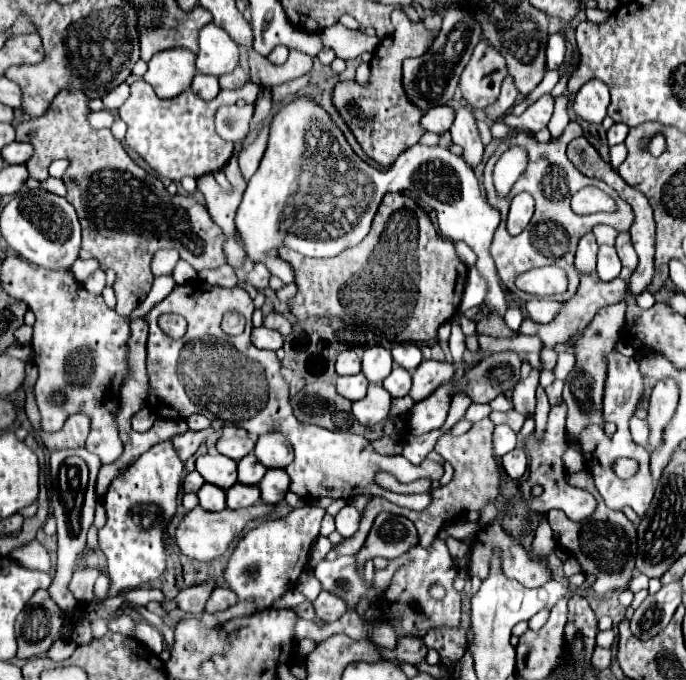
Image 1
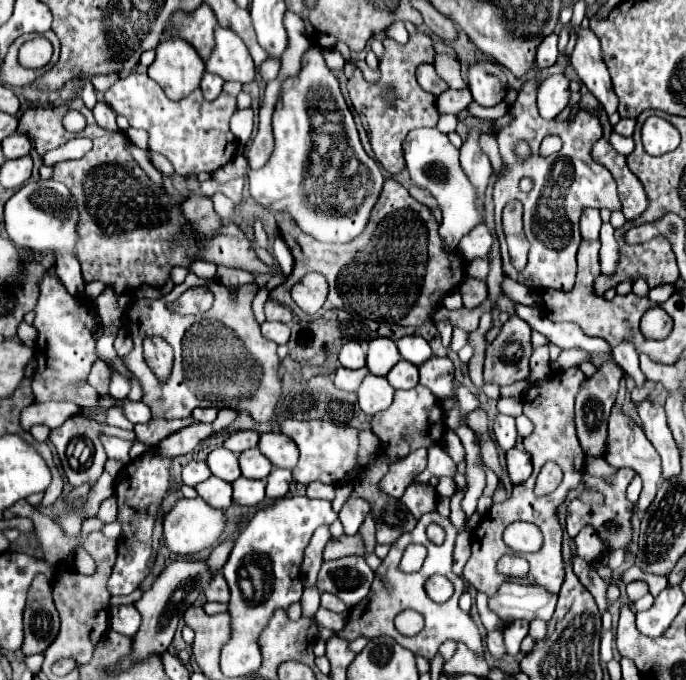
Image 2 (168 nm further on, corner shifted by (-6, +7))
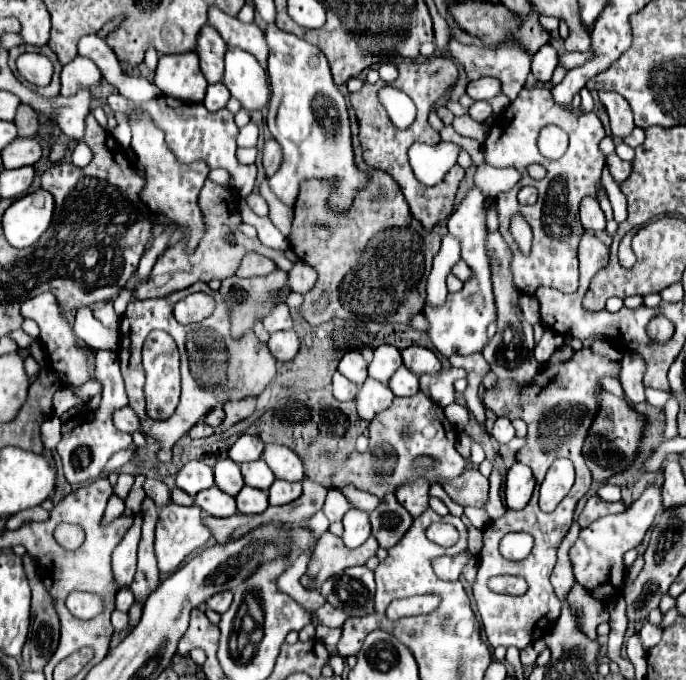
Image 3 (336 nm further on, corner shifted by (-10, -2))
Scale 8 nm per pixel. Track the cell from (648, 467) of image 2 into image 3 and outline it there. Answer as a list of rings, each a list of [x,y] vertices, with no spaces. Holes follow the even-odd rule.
[[[660,481],[649,487],[641,495],[640,499],[636,499],[628,511],[616,513],[616,515],[606,515],[594,523],[590,523],[588,527],[580,529],[578,533],[578,541],[570,547],[570,559],[572,559],[572,573],[574,573],[574,581],[578,585],[582,585],[594,599],[606,603],[606,589],[600,589],[604,585],[610,585],[614,589],[614,599],[622,595],[622,587],[624,587],[624,575],[626,575],[626,567],[624,567],[624,553],[628,549],[634,549],[642,539],[644,533],[648,531],[648,527],[652,525],[656,513],[662,509],[662,491],[660,491]]]

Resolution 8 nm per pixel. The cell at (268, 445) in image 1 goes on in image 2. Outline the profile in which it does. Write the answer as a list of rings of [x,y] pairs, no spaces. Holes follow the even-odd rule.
[[[264,432],[262,434],[262,454],[276,466],[292,470],[298,462],[296,444],[282,432]]]

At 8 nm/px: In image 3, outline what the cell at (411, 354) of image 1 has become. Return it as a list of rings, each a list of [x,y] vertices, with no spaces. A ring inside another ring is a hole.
[[[412,345],[412,347],[408,347],[408,349],[402,351],[402,359],[404,359],[404,365],[414,375],[418,375],[418,377],[424,375],[424,373],[438,373],[442,369],[442,363],[434,355],[434,351],[426,349],[426,347]]]

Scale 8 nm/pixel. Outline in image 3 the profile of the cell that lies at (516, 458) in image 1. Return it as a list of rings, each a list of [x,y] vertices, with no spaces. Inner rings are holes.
[[[514,463],[504,483],[504,495],[506,495],[508,509],[524,509],[532,497],[532,491],[534,491],[532,471],[526,469],[526,465]]]

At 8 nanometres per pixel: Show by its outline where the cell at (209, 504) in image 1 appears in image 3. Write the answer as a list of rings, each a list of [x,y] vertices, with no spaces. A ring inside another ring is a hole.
[[[210,487],[194,497],[194,505],[200,507],[204,513],[214,515],[214,517],[232,517],[238,513],[236,501],[232,495],[226,495],[218,487]]]

